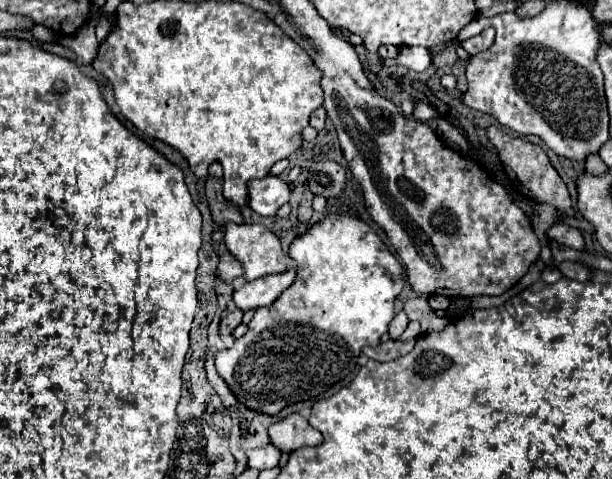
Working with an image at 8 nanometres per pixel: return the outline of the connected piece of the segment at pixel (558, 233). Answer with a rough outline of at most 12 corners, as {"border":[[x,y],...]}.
{"border":[[558,223],[548,230],[548,238],[584,251],[582,232]]}

